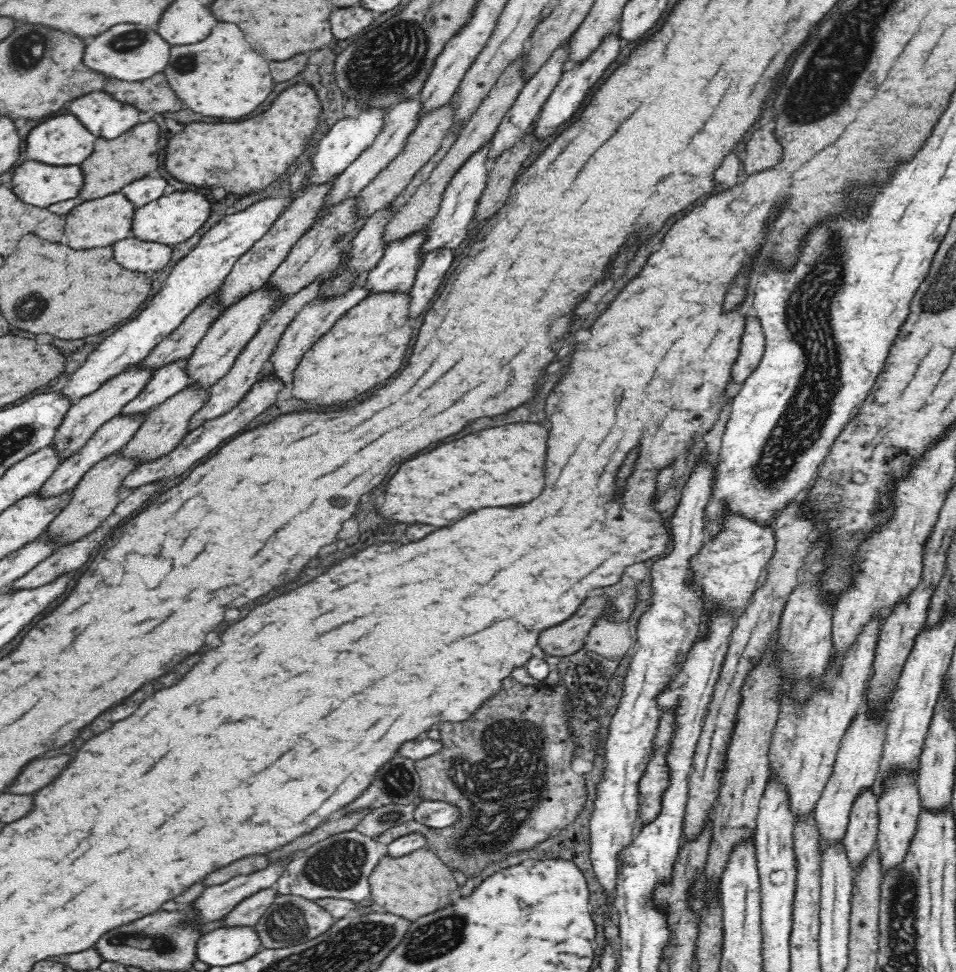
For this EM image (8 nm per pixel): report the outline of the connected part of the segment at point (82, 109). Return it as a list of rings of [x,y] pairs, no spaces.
[[[92,92],[86,94],[74,102],[70,102],[68,110],[96,136],[96,138],[106,138],[114,140],[120,134],[128,132],[134,128],[140,120],[140,110],[114,100],[106,92]]]

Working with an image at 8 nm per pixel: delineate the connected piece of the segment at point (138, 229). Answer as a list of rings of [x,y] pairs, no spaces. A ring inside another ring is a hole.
[[[174,191],[167,197],[160,197],[137,208],[132,219],[132,236],[144,242],[158,242],[174,247],[176,244],[190,240],[210,214],[210,203],[200,194],[194,192]]]

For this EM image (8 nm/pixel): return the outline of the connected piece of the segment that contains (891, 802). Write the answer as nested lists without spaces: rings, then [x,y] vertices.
[[[896,767],[890,771],[881,782],[881,793],[877,797],[879,810],[879,828],[876,840],[881,866],[886,870],[896,868],[907,853],[911,838],[915,835],[919,812],[922,808],[920,793],[918,793],[919,769],[912,767]]]

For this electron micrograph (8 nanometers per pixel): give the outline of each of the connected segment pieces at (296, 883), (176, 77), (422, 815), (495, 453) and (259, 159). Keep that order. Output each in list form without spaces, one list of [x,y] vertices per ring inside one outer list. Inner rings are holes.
[[[356,830],[339,832],[316,842],[284,867],[277,881],[280,895],[314,901],[338,899],[358,903],[369,899],[369,879],[385,854],[385,844]]]
[[[216,24],[212,34],[204,42],[172,48],[174,58],[188,52],[196,54],[196,58],[190,58],[190,62],[186,64],[182,60],[170,60],[168,82],[178,98],[182,98],[182,102],[186,102],[198,114],[216,118],[248,116],[270,96],[274,88],[268,60],[246,42],[242,30],[236,24]]]
[[[421,800],[413,812],[413,819],[428,828],[446,828],[457,818],[458,809],[447,802]]]
[[[508,424],[490,428],[478,434],[470,434],[456,442],[444,444],[428,454],[404,462],[396,474],[388,480],[384,502],[374,508],[378,516],[386,520],[396,520],[400,524],[432,524],[432,526],[452,526],[460,518],[480,510],[480,508],[506,508],[526,504],[528,500],[540,496],[544,488],[544,452],[546,452],[548,430],[540,430],[536,424]]]
[[[290,86],[260,116],[240,124],[206,124],[192,122],[176,134],[164,156],[166,172],[178,182],[196,188],[224,188],[230,194],[244,196],[268,190],[296,160],[304,154],[310,136],[318,128],[320,102],[312,88]]]

